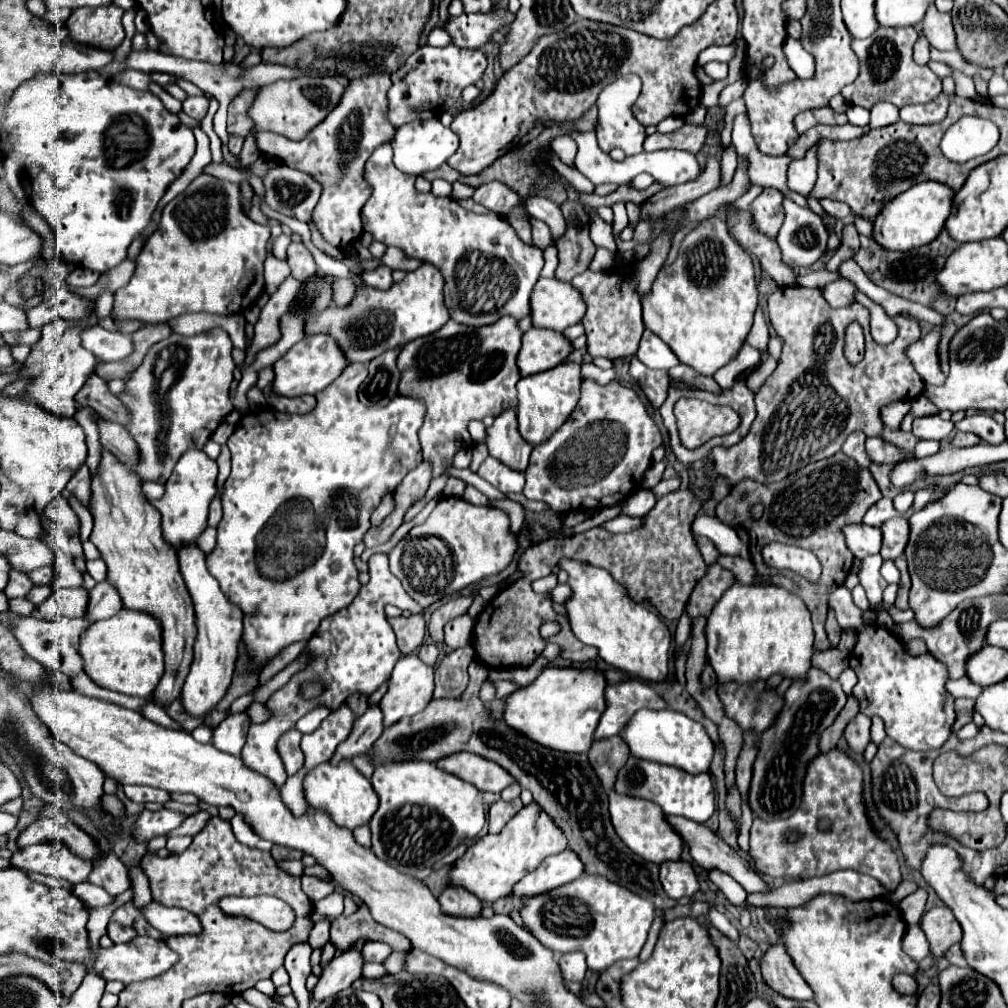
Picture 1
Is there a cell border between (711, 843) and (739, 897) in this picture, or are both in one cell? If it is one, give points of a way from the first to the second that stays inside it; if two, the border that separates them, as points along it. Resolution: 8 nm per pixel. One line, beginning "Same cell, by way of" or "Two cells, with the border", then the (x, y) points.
Two cells, with the border (705, 871), (717, 868), (728, 873), (737, 883), (741, 884), (741, 887), (748, 894)

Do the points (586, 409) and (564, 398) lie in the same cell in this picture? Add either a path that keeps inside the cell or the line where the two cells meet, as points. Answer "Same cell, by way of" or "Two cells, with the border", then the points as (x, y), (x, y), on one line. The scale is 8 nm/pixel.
Two cells, with the border (533, 446), (546, 443), (571, 416), (579, 402), (584, 379)

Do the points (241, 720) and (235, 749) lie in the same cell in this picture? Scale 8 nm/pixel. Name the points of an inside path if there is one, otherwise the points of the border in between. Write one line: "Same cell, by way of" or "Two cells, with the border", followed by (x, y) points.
Same cell, by way of (233, 745)

